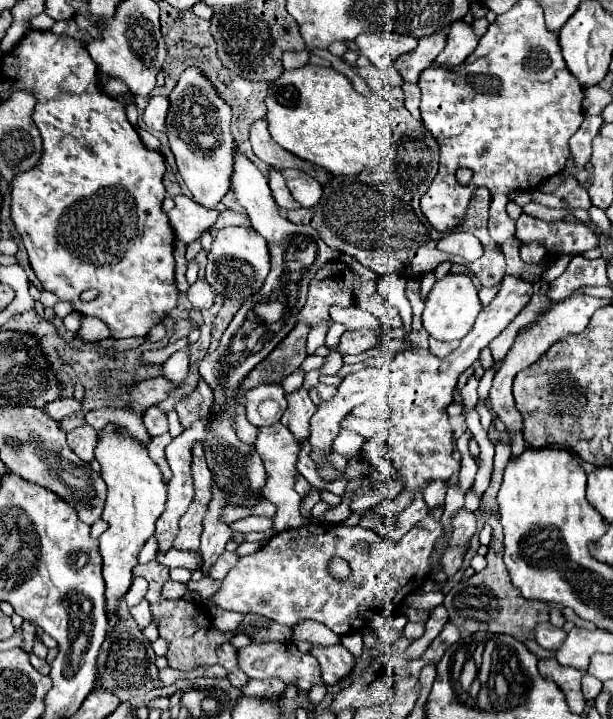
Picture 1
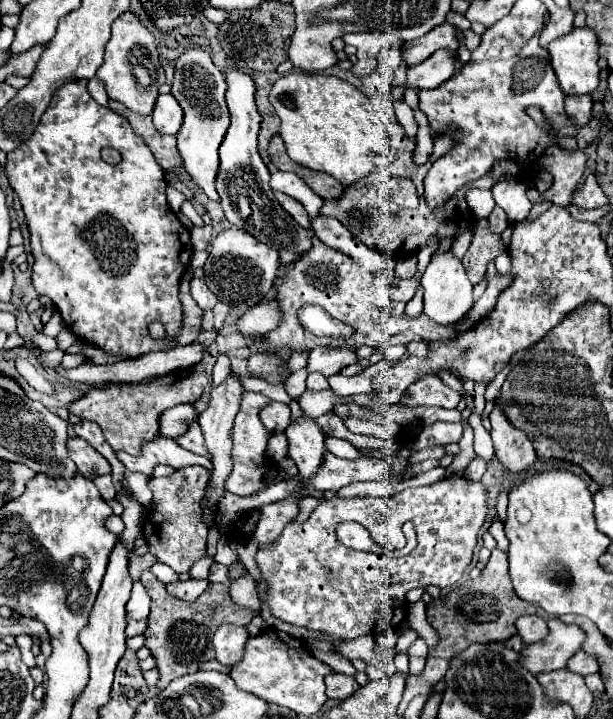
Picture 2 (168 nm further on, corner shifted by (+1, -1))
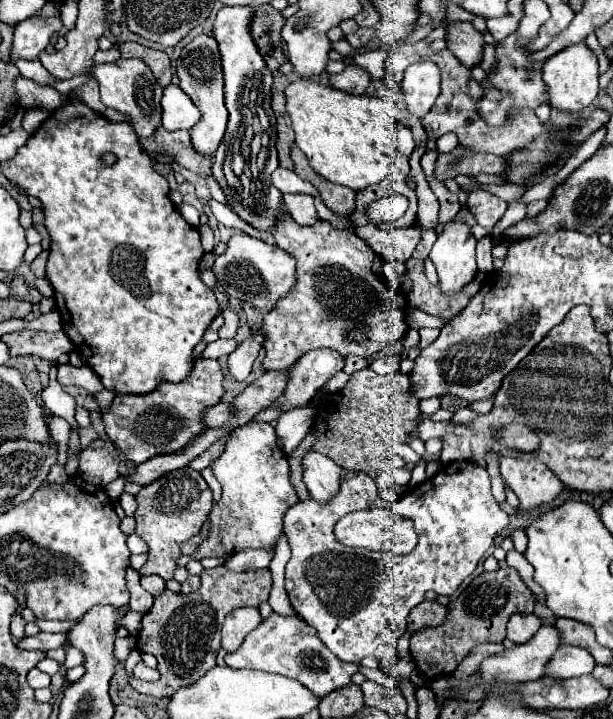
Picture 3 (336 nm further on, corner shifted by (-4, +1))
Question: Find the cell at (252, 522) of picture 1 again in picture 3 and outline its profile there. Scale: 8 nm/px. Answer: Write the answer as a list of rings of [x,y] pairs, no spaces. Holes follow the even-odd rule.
[[[246,549],[236,555],[230,555],[222,565],[230,571],[252,571],[268,567],[272,557],[274,557],[272,549]]]

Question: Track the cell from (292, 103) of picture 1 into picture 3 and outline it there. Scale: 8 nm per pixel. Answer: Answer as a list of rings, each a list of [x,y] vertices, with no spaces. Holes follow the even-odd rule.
[[[298,79],[298,81],[294,81],[294,83],[290,83],[288,87],[286,87],[286,109],[288,109],[288,115],[290,115],[290,119],[292,119],[292,129],[294,129],[294,135],[296,135],[296,145],[304,151],[304,155],[308,157],[308,161],[310,161],[310,165],[312,165],[312,169],[318,173],[318,175],[322,175],[324,179],[328,179],[328,181],[332,181],[332,183],[338,183],[338,185],[344,185],[344,187],[350,187],[350,189],[354,189],[354,191],[360,191],[360,189],[366,189],[366,187],[373,186],[375,184],[379,184],[381,182],[386,183],[388,181],[389,186],[392,185],[388,189],[388,193],[384,195],[384,197],[392,197],[394,199],[394,203],[396,205],[406,205],[406,211],[408,211],[408,207],[410,207],[410,199],[408,199],[408,195],[410,195],[410,191],[412,191],[412,197],[416,199],[416,221],[417,221],[417,210],[418,210],[418,201],[416,197],[416,193],[413,189],[411,189],[406,182],[406,179],[408,177],[409,171],[410,171],[410,165],[408,162],[408,157],[405,155],[399,153],[397,150],[394,149],[394,143],[396,143],[396,127],[398,127],[398,121],[396,121],[396,107],[394,107],[394,103],[388,103],[388,101],[384,101],[384,99],[380,99],[380,97],[368,97],[368,95],[348,95],[348,93],[344,93],[344,91],[338,91],[338,89],[332,89],[332,87],[328,87],[328,85],[320,85],[320,83],[314,83],[314,81],[308,81],[308,79]]]

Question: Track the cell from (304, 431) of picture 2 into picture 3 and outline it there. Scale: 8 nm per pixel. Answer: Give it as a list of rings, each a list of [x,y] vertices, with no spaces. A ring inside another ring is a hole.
[[[308,451],[304,457],[304,483],[308,485],[312,499],[320,501],[322,505],[338,495],[342,473],[344,469],[326,455]]]

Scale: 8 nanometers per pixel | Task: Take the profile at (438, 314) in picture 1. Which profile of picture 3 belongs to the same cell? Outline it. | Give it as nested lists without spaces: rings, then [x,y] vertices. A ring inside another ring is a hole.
[[[464,221],[444,223],[442,233],[432,245],[430,259],[436,265],[440,289],[446,295],[456,295],[464,285],[468,285],[476,275],[476,239],[472,227]]]

